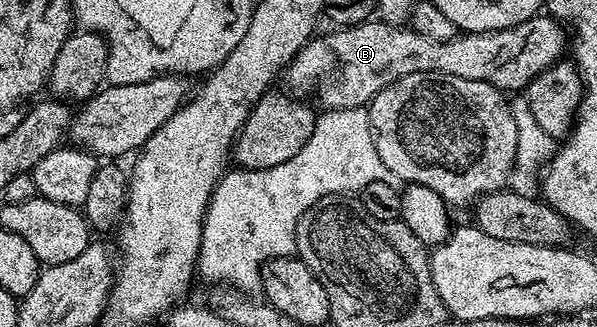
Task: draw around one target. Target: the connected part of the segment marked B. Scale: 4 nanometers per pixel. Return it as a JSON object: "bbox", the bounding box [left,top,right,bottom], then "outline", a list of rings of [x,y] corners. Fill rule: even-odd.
{"bbox":[287,16,567,110],"outline":[[[534,16],[518,26],[486,34],[462,33],[441,42],[430,34],[389,25],[382,20],[334,29],[334,34],[314,36],[289,61],[287,75],[294,95],[314,94],[316,105],[325,110],[350,110],[365,106],[395,80],[415,72],[463,76],[463,80],[486,82],[502,92],[521,92],[539,72],[562,61],[567,50],[567,30],[552,16]]]}

